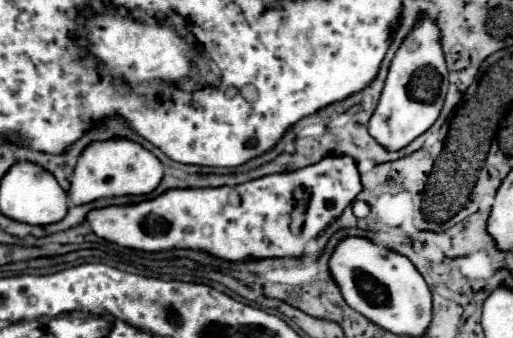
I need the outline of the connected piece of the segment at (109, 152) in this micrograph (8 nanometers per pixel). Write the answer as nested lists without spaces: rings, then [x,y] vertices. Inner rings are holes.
[[[120,136],[110,140],[96,140],[82,150],[70,180],[68,196],[72,204],[86,204],[108,196],[150,194],[158,186],[162,176],[164,176],[162,162],[142,144],[136,144]]]

